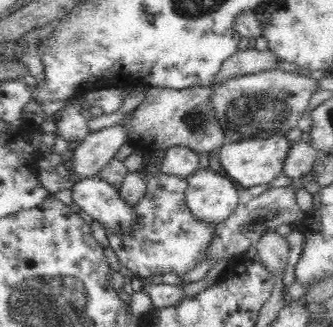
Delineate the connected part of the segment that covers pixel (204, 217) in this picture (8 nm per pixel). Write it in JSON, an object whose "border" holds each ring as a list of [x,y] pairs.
{"border":[[[210,168],[195,170],[185,191],[187,208],[195,218],[209,224],[221,224],[238,207],[239,197],[235,183]]]}

